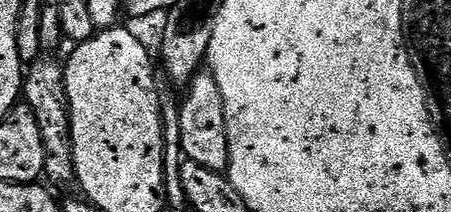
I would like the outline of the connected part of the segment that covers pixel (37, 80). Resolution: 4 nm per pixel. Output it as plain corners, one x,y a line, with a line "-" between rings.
39,58
25,69
22,81
22,96
24,103
30,107
32,114
36,114
36,122
40,122
40,138
44,142
44,176
50,179
51,185
75,183
74,175
74,147
72,146
72,122
70,121
70,103
66,89
66,70
61,59

